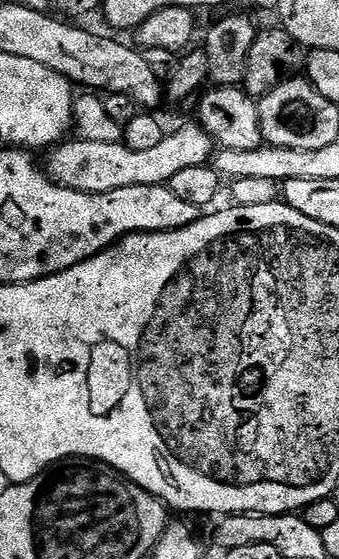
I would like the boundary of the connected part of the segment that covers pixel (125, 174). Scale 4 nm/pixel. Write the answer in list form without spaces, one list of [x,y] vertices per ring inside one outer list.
[[[198,125],[183,127],[180,131],[164,134],[161,145],[153,149],[130,151],[127,144],[120,141],[87,141],[78,137],[63,141],[50,152],[45,171],[52,183],[69,190],[84,191],[86,194],[103,194],[111,190],[125,189],[127,186],[157,186],[170,184],[171,178],[181,169],[193,169],[210,164],[213,138],[206,129]]]

